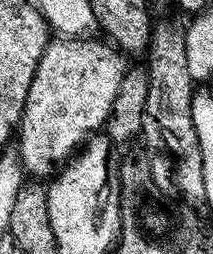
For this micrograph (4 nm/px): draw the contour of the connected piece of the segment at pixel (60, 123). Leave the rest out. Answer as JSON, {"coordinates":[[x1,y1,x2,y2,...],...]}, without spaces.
{"coordinates":[[50,39,39,58,19,125,19,159,22,169,33,175,30,177,52,177,90,136,104,129,111,114,127,60,112,43,100,44,93,39]]}

